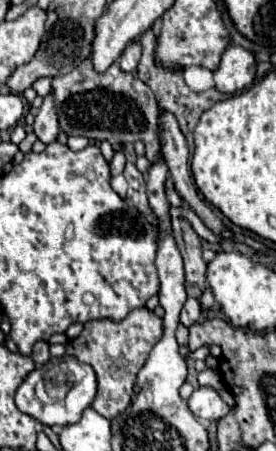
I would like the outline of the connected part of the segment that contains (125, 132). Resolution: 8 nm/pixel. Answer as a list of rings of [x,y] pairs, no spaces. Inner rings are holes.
[[[83,60],[73,72],[53,78],[53,92],[59,126],[67,132],[67,136],[87,136],[89,140],[109,140],[111,144],[143,140],[147,160],[151,164],[161,160],[157,100],[145,82],[129,72],[121,72],[119,64],[113,64],[109,70],[99,74],[93,70],[89,60]]]

